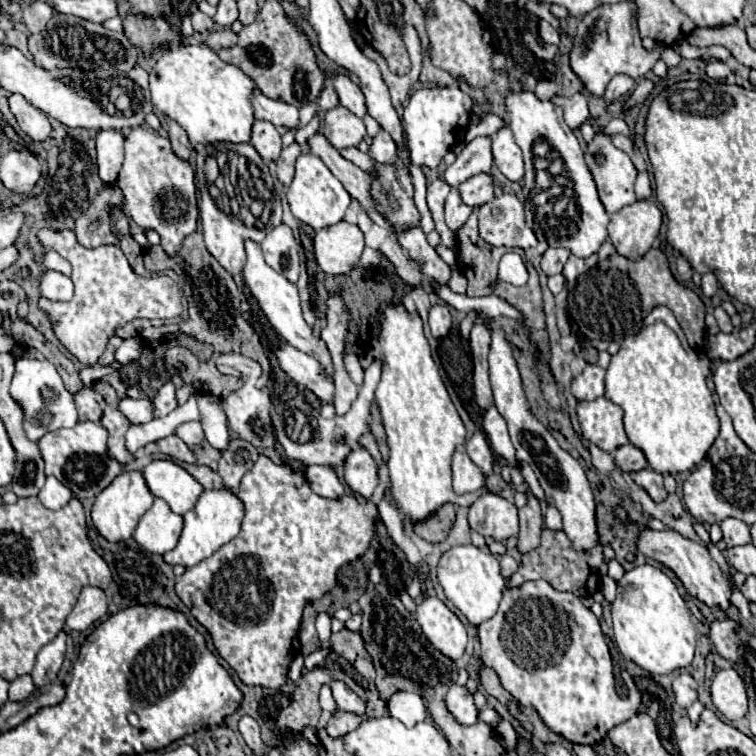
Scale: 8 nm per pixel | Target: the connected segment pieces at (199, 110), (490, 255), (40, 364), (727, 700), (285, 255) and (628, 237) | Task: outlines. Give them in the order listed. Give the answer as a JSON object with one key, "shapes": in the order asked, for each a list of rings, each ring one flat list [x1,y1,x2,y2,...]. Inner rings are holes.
{"shapes":[[[180,45,168,49,150,71,152,103,182,125,192,145,250,143,254,109,250,95,256,83,240,67,222,61,206,45]],[[476,207,458,231,458,253,464,265,464,275,468,279,468,297,484,297,492,293,492,283,496,283,498,261,510,249,492,247,480,239,476,229]],[[20,357,16,361,16,373,12,379,10,393,24,409,24,431,30,441,38,441,40,437,44,437,44,433,74,427,78,423,74,395,64,387,62,377,58,375,54,363,50,363,48,359]],[[734,669,718,671,710,689,714,705,726,719,742,719,748,713,746,687]],[[278,225,272,229,266,239,262,241,262,251,266,257,266,263,282,273,288,281,296,283,300,265,298,265,298,243,294,239,294,233,288,225]],[[636,201,610,215,608,235,626,259,640,259,652,247,662,225,662,211,652,201]]]}

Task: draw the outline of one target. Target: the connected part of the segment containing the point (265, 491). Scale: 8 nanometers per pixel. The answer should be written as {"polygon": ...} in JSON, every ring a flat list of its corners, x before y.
{"polygon":[[260,455,254,463,254,467,242,477,242,485,240,485,240,491,238,491,238,497,240,501,244,503,244,519,242,519,242,527,240,527,240,533,238,537,234,537,230,543,226,543,224,547,220,547,212,557,204,559,202,563,186,569,186,573,178,579,176,583,176,595,182,599,182,603,190,609,190,613,196,617,198,623,202,623,212,641,214,641,214,647,216,651,220,653,220,657,236,671,236,675,240,677,242,683,246,685,260,685,260,687,268,687,268,689,280,689,284,683,286,683,286,675,288,675,288,667,294,659,294,653,292,653,292,639,298,639,298,629,300,629,300,623,302,623,302,609,306,605,306,601,314,601,314,599,320,599,326,591,334,589,336,587,336,573,338,569,352,561,352,559,358,559,366,553,368,545,370,545,370,539,374,535,374,521,378,517,378,511,376,511,376,505,374,503,368,503,368,505,360,505,354,497,346,495,344,499,340,501,332,501,332,499,324,499,316,493,312,493,308,481,292,471,290,467,286,465,274,465,266,455]]}

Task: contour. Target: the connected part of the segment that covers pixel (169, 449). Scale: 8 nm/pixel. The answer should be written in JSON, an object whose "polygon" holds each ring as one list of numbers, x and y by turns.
{"polygon":[[170,435,166,439,160,439,156,443,150,443,144,447,144,453,146,455,154,455,154,453,164,453,164,455,170,455,172,459,176,461,182,461,182,463,190,463,190,465,196,465,196,457,194,453,190,451,190,447,178,439,176,435]]}

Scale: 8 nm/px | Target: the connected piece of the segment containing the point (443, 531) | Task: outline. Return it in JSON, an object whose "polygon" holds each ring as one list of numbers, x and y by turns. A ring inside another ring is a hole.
{"polygon":[[448,503,448,505,440,507,430,519,426,519,424,523,418,523,414,527,416,529,414,533,430,543,442,543,448,537,450,529,454,525,454,519,456,519,456,509,454,509,454,505]]}

